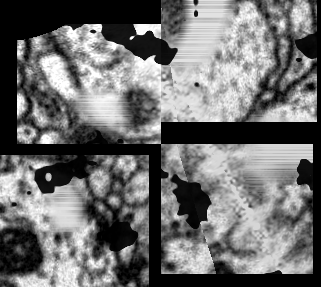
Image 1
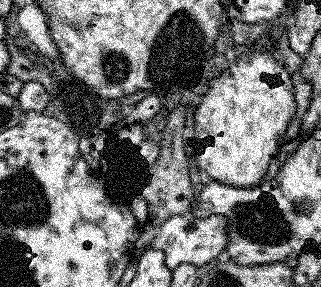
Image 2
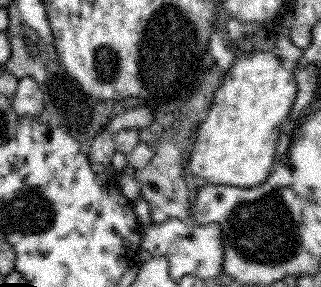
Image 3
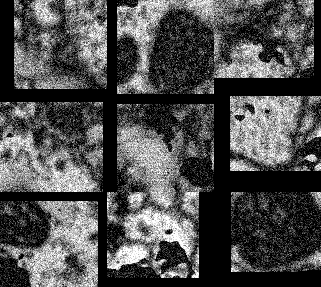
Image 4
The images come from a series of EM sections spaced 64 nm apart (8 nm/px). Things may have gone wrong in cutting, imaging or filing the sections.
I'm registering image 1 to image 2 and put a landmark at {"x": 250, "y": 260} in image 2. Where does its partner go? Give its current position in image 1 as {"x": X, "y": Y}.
{"x": 246, "y": 252}

